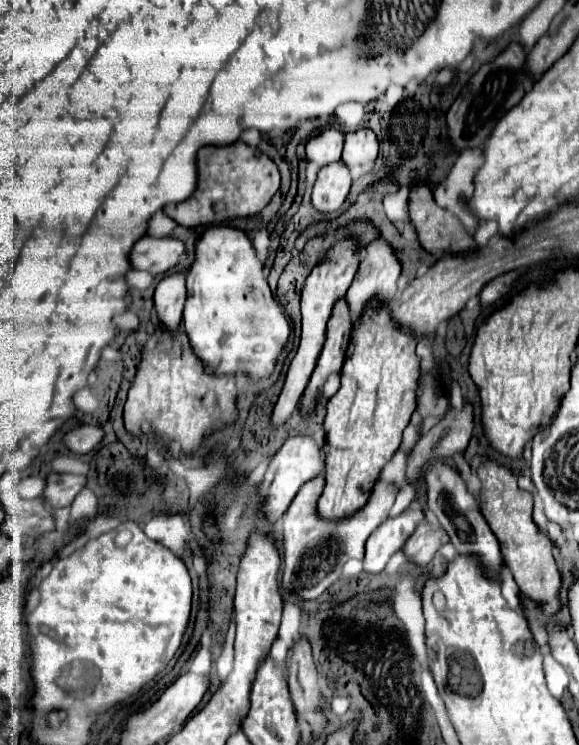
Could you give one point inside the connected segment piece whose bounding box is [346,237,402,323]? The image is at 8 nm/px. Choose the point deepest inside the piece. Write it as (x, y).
(379, 271)

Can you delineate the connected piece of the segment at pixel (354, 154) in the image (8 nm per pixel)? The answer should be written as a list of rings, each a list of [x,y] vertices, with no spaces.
[[[358,129],[346,135],[342,159],[348,167],[374,161],[378,155],[378,139],[372,129]]]

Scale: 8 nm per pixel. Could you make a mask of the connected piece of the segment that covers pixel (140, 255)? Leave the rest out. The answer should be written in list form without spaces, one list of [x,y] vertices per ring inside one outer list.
[[[144,235],[142,239],[136,241],[128,259],[132,269],[142,269],[152,275],[160,275],[166,273],[170,267],[178,265],[182,253],[184,253],[184,245],[174,237],[156,239]]]

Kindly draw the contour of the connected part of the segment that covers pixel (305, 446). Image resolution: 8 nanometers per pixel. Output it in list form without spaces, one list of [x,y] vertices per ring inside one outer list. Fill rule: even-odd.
[[[308,435],[290,437],[280,447],[280,451],[274,455],[274,459],[272,459],[272,463],[270,463],[270,467],[268,467],[266,475],[264,475],[264,481],[260,485],[260,493],[264,495],[262,509],[264,509],[264,515],[268,517],[268,521],[274,523],[288,509],[288,505],[292,503],[298,489],[306,481],[320,475],[322,471],[324,471],[324,451],[322,451],[322,447]]]

